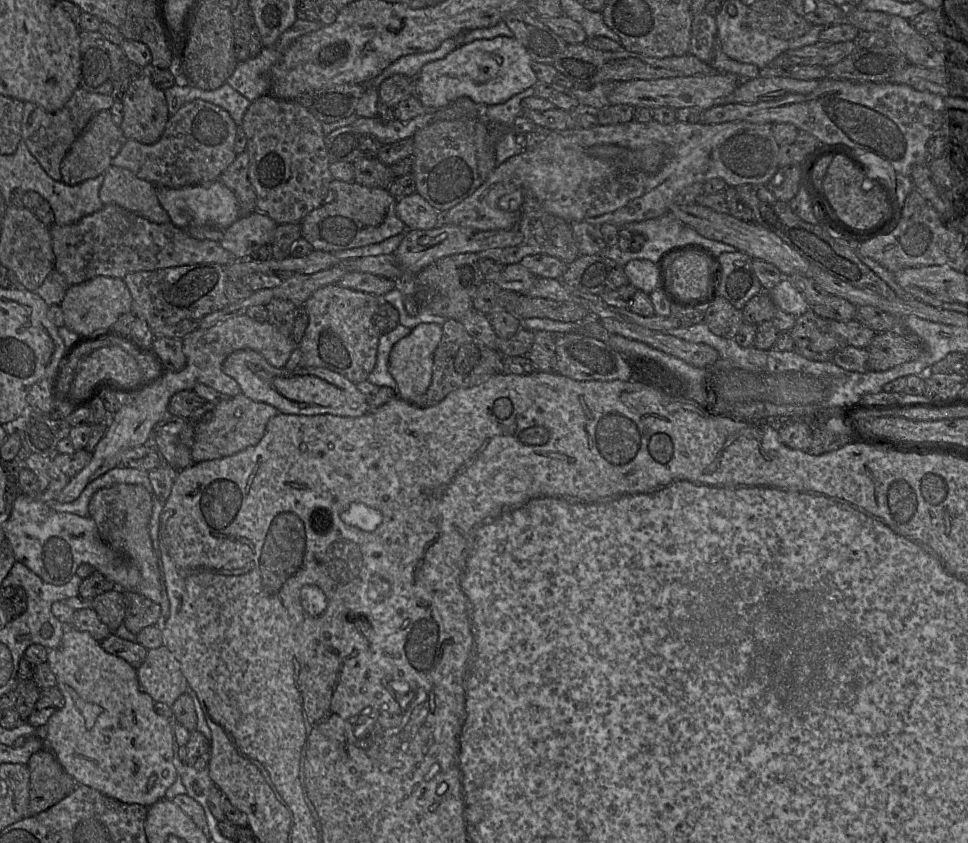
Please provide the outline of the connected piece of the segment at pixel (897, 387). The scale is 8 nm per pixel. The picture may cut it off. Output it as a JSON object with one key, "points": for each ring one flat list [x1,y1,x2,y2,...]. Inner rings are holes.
{"points":[[906,377,898,378,884,385,883,390,875,394,865,394,858,404,872,406,914,405,919,401,928,401,924,395,908,395,903,393]]}

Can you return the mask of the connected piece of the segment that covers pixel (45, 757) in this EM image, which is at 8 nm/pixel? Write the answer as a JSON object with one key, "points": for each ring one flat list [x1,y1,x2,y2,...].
{"points":[[47,748,34,753,27,765,30,772,27,817,54,806,81,785,64,770]]}

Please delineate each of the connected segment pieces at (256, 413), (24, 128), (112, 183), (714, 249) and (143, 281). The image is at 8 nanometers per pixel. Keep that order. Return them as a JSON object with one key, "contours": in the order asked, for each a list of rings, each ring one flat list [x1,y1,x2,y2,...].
{"contours":[[[240,393,215,405,212,412,206,414,195,424,194,443,191,458,194,464,231,456,262,439,268,421,280,413,275,407,264,402,249,399]],[[78,87,65,106,55,112,48,112,32,102,24,102,21,123,22,139,31,154,44,171,54,180,62,180,60,165,72,143,80,135,90,119,102,110,110,110,114,103,111,95,89,92]],[[111,165,104,175,99,197,104,205,116,204,153,223,170,221,168,213,160,205,156,187,138,178,126,168]],[[667,213,663,216,654,219,648,219,640,222,629,222,624,226,632,233,641,234,645,238,645,244,640,251,622,251,616,246,606,247,601,256,610,258,620,266,625,266,629,261,632,260,649,260,653,263,656,262,658,257,665,251,685,246,685,245,696,245,710,251,717,259,722,253,735,252,737,249,731,245,718,242,715,240,707,239,700,235,697,231,691,227,683,224,671,214]],[[198,263,154,271,138,271,123,278,131,296,131,313,145,320,154,337,182,339,199,327,203,317,229,304,225,296,228,277,224,266]]]}

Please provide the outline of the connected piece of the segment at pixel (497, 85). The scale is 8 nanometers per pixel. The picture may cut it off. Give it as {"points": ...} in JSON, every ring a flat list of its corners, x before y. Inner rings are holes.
{"points":[[514,37,474,40,459,45,442,59,425,64,414,79,414,95,427,110,445,108,464,96,479,106,501,104,537,83,532,61]]}

